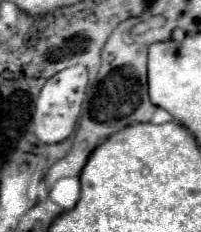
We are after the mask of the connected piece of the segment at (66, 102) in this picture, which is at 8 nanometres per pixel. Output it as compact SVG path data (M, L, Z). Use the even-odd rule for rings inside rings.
M73 66L57 76L51 76L47 84L43 86L37 104L35 104L35 114L33 114L33 124L35 124L35 136L45 142L45 144L57 144L63 142L75 128L77 116L81 112L81 102L85 96L85 86L87 86L87 68L85 66Z

